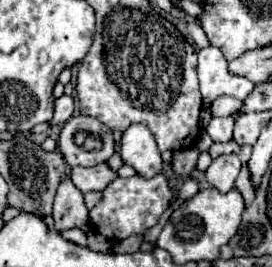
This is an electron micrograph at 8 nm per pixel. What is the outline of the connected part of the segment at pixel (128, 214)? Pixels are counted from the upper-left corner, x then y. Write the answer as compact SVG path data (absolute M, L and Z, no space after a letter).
M140 175L134 177L118 177L104 191L100 203L90 211L92 227L102 233L110 241L122 241L130 235L142 235L150 227L154 227L168 205L176 201L174 189L168 185L164 175L156 175L152 179L144 179Z

